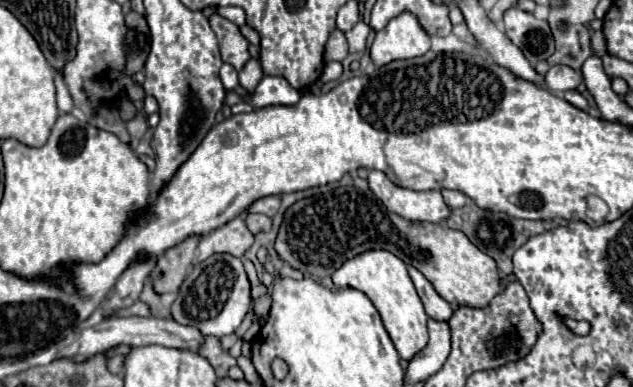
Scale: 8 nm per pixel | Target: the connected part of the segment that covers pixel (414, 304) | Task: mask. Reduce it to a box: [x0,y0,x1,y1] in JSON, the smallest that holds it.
[333,250,427,360]

